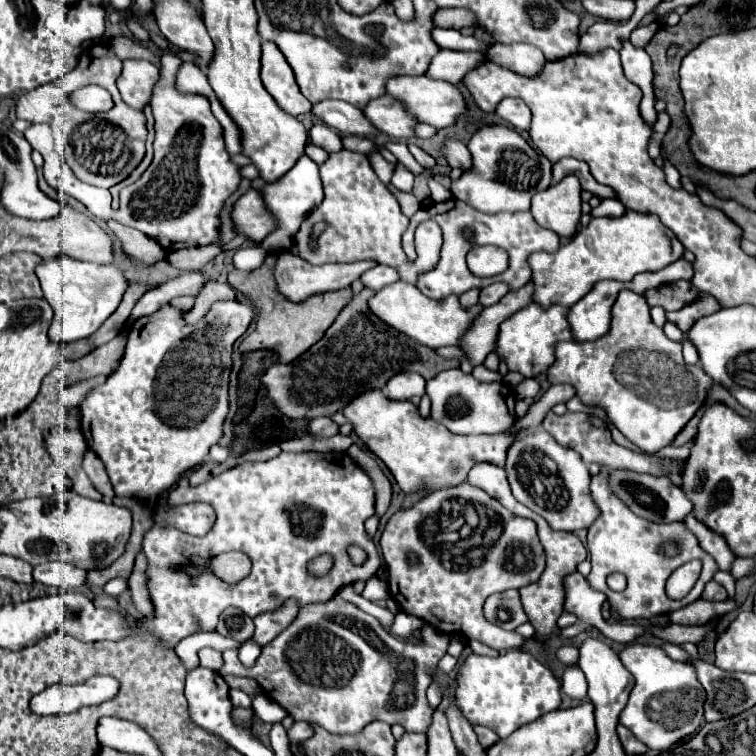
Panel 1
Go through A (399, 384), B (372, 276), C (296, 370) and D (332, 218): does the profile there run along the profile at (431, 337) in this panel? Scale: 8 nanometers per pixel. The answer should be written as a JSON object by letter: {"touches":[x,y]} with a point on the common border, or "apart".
{"A":"apart","B":{"touches":[387,284]},"C":{"touches":[393,327]},"D":{"touches":[407,282]}}

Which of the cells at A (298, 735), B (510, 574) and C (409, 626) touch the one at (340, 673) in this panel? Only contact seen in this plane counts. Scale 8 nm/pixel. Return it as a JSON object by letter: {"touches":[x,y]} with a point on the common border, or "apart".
{"A":{"touches":[305,721]},"B":{"touches":[436,628]},"C":{"touches":[399,637]}}

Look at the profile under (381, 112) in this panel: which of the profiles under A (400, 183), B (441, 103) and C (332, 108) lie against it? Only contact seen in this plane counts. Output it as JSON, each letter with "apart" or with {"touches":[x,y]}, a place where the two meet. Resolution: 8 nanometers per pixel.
{"A":"apart","B":{"touches":[404,105]},"C":{"touches":[370,121]}}

